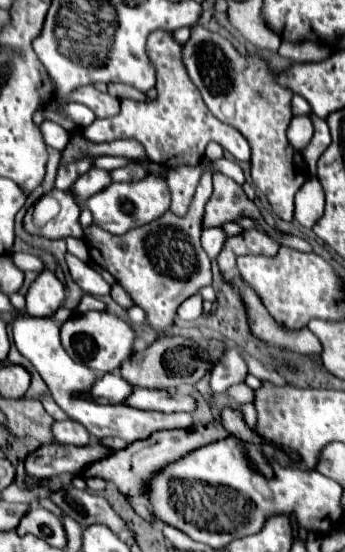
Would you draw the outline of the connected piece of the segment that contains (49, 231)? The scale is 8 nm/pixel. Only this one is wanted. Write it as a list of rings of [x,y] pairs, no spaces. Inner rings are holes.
[[[59,190],[53,192],[55,192],[55,200],[61,204],[59,214],[47,224],[43,224],[41,228],[37,228],[29,218],[25,218],[25,230],[29,234],[37,234],[49,240],[61,240],[67,236],[84,239],[83,228],[79,226],[79,212],[81,212],[79,204],[73,200],[69,192],[59,192]]]

